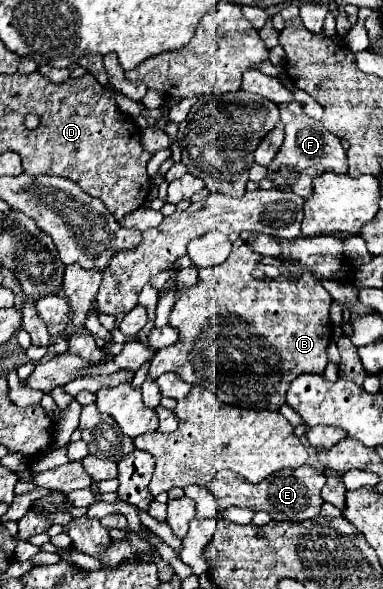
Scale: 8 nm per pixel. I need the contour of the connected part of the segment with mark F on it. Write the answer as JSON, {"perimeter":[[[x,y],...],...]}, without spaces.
{"perimeter":[[[284,104],[282,106],[282,126],[286,130],[284,144],[272,164],[268,166],[268,174],[260,182],[260,188],[276,188],[276,190],[286,190],[294,192],[302,198],[312,196],[312,178],[334,172],[334,174],[346,174],[348,172],[348,160],[346,160],[346,150],[342,148],[342,142],[338,136],[330,134],[320,122],[314,118],[306,116],[300,112],[300,104]]]}

